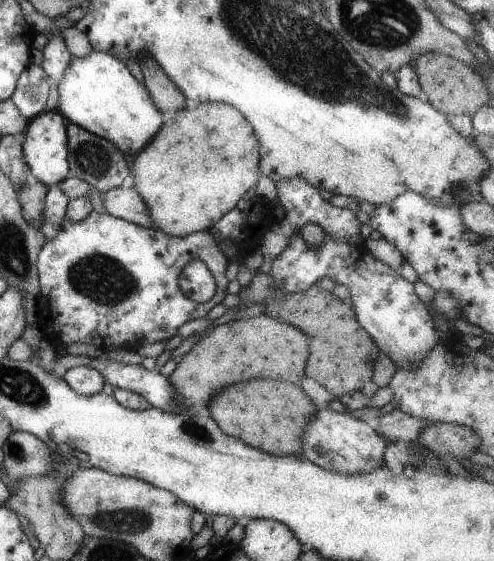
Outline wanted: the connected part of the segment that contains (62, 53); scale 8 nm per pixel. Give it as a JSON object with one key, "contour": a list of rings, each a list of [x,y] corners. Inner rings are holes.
{"contour":[[[57,32],[55,36],[52,36],[49,39],[49,44],[42,51],[42,69],[45,71],[48,80],[51,80],[59,88],[59,82],[61,82],[65,70],[69,68],[69,64],[73,59],[67,50],[67,46],[65,46],[65,42],[63,42],[61,32]]]}

